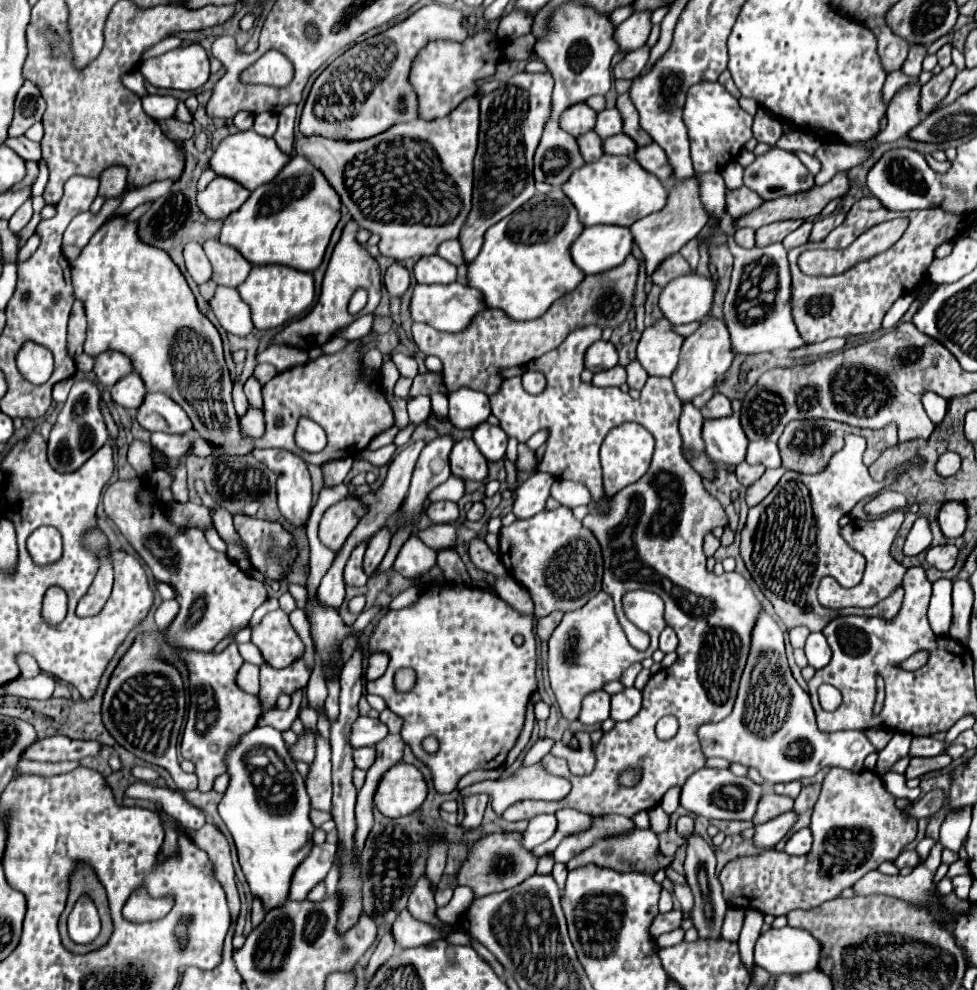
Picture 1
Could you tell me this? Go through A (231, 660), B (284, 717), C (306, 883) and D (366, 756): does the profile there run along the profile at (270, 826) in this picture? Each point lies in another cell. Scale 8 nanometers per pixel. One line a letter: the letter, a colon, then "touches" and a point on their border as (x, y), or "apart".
A: touches (233, 745)
B: touches (269, 725)
C: touches (295, 869)
D: apart

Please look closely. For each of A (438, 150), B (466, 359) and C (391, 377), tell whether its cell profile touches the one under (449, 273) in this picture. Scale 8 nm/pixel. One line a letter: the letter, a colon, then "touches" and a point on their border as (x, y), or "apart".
A: touches (426, 256)
B: apart
C: apart

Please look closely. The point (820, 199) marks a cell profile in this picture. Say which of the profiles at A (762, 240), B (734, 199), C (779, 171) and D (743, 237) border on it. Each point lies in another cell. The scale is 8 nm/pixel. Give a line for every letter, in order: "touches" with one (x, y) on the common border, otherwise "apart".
A: touches (778, 221)
B: touches (749, 211)
C: touches (790, 195)
D: touches (746, 227)

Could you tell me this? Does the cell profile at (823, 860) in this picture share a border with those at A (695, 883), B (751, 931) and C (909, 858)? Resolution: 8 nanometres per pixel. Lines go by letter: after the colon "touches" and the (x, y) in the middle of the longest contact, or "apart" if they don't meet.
A: touches (721, 890)
B: touches (756, 910)
C: touches (897, 855)

